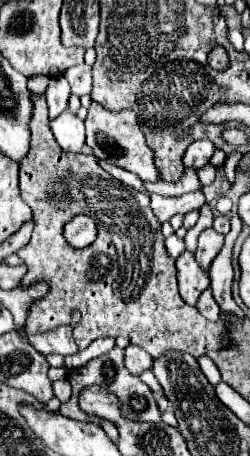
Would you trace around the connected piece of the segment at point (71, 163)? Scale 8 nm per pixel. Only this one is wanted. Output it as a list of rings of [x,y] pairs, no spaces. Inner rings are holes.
[[[31,94],[35,104],[35,112],[31,118],[31,150],[19,162],[19,188],[21,198],[33,210],[33,236],[25,248],[17,252],[17,256],[27,264],[27,274],[19,282],[19,288],[29,288],[37,282],[49,282],[49,294],[33,302],[27,318],[27,334],[41,334],[45,330],[53,330],[57,326],[69,324],[71,310],[81,312],[81,322],[73,330],[73,338],[79,348],[87,348],[95,338],[101,336],[127,336],[133,344],[147,350],[153,358],[165,354],[167,350],[181,350],[199,358],[209,350],[219,350],[223,344],[229,344],[229,336],[225,324],[221,320],[209,322],[199,314],[197,308],[183,302],[177,292],[177,278],[175,278],[175,260],[169,258],[161,224],[157,222],[155,214],[149,208],[149,194],[137,192],[123,182],[109,176],[97,162],[93,154],[67,154],[63,152],[51,130],[49,130],[49,114],[47,102],[43,94]],[[85,214],[93,218],[97,224],[97,240],[83,250],[69,246],[63,238],[63,216],[77,216]]]

